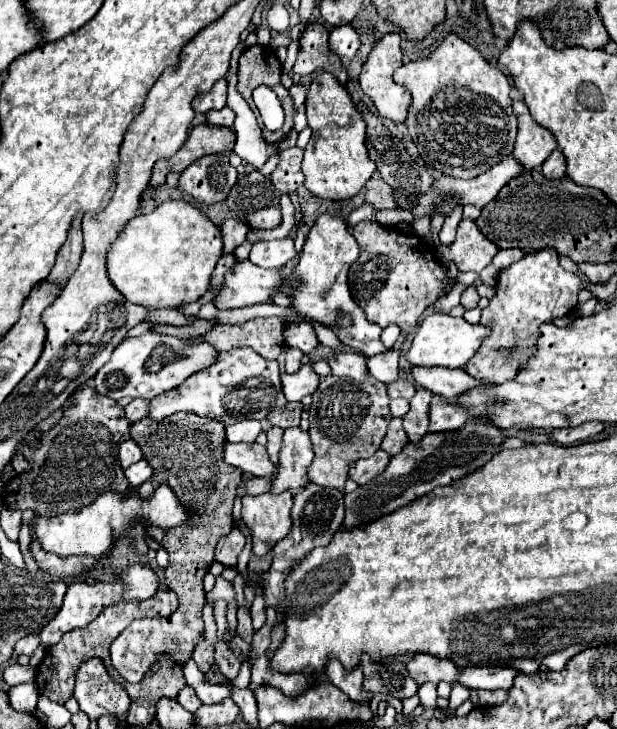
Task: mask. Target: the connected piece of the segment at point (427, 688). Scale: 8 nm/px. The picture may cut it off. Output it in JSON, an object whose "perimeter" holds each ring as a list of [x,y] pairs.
{"perimeter":[[[427,682],[420,686],[418,689],[418,696],[420,699],[420,705],[422,705],[425,709],[435,709],[437,707],[436,699],[438,695],[435,684]]]}

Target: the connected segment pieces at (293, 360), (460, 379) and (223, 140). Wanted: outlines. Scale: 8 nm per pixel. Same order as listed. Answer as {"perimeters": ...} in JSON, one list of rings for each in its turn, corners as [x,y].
{"perimeters":[[[[289,348],[287,350],[287,356],[285,356],[285,372],[291,374],[291,372],[297,372],[301,368],[301,358],[303,358],[303,352],[297,350],[297,348]]],[[[411,366],[411,374],[415,378],[415,382],[433,392],[443,396],[445,400],[455,400],[459,394],[467,392],[469,388],[481,386],[485,382],[481,380],[473,380],[473,376],[469,376],[463,368],[461,370],[451,370],[451,368],[419,368],[419,366]]],[[[209,124],[193,126],[193,130],[189,132],[185,144],[177,150],[177,154],[155,164],[151,186],[145,192],[143,206],[149,206],[153,202],[151,200],[153,190],[159,184],[165,182],[165,176],[169,172],[183,172],[185,168],[189,168],[193,164],[193,160],[199,160],[207,154],[229,152],[229,150],[233,150],[233,146],[235,146],[235,132],[231,128],[227,128],[227,126],[209,126]]]]}

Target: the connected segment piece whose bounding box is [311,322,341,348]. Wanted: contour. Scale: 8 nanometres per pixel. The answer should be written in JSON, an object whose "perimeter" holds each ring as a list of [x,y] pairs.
{"perimeter":[[[311,322],[311,324],[315,326],[315,332],[317,332],[317,338],[319,338],[321,344],[325,344],[329,348],[339,348],[341,346],[341,342],[337,340],[337,336],[329,328],[325,328],[323,324],[317,324],[317,322]]]}

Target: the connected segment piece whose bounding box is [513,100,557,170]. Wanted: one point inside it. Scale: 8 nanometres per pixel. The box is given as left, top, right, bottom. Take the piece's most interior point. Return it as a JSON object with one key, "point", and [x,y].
{"point":[534,144]}

